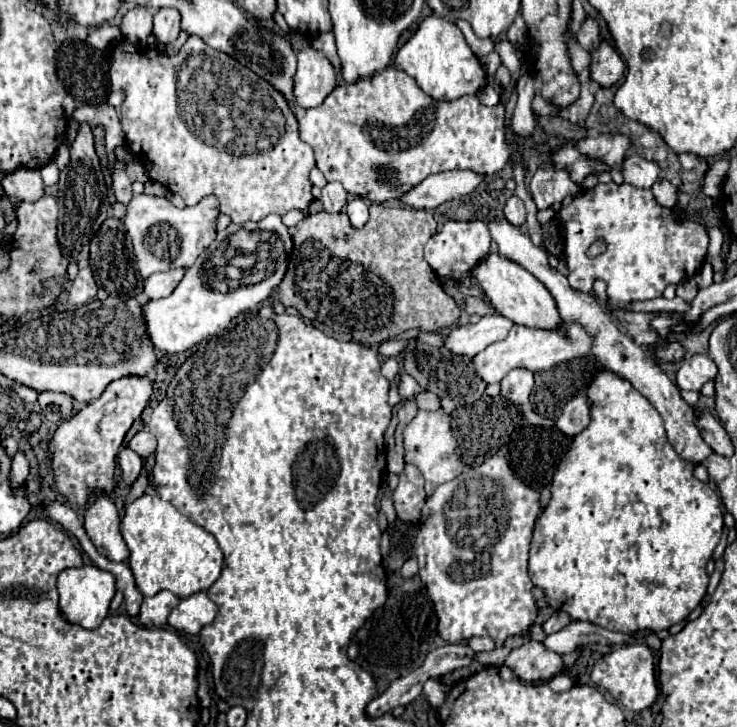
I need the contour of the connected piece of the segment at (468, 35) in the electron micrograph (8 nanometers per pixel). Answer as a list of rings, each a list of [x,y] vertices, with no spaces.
[[[459,19],[459,21],[455,21],[457,23],[457,27],[463,31],[463,35],[465,35],[465,39],[467,39],[467,45],[473,49],[473,53],[479,57],[479,53],[489,53],[489,51],[493,51],[493,41],[491,39],[479,39],[475,33],[473,33],[473,29],[471,29],[471,25],[465,21],[465,19]]]

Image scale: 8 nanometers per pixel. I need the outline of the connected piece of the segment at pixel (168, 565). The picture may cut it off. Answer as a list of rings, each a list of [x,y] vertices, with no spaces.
[[[141,495],[127,505],[121,521],[121,535],[131,551],[129,567],[137,589],[145,597],[169,589],[177,597],[185,599],[193,593],[207,591],[221,575],[223,553],[215,537],[157,495]]]

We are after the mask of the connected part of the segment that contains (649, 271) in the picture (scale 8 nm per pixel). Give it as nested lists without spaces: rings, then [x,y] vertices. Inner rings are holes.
[[[615,181],[597,183],[593,189],[583,189],[569,205],[559,211],[559,217],[565,227],[565,259],[569,267],[569,285],[577,291],[593,295],[593,281],[603,279],[607,283],[609,305],[621,309],[629,301],[645,301],[663,295],[667,285],[677,285],[683,279],[693,277],[705,261],[709,233],[707,227],[697,223],[691,217],[679,217],[675,207],[663,207],[653,197],[651,189],[631,187],[629,183],[617,185]],[[597,239],[607,243],[607,251],[595,259],[589,259],[585,253],[589,245]]]

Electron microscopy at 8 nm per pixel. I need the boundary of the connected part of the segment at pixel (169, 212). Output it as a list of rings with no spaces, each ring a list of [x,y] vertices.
[[[137,195],[127,205],[123,225],[133,241],[133,255],[137,261],[137,271],[143,279],[157,271],[171,271],[175,267],[189,269],[195,259],[213,243],[215,227],[219,215],[219,201],[215,195],[203,197],[195,207],[175,207],[165,197]]]

